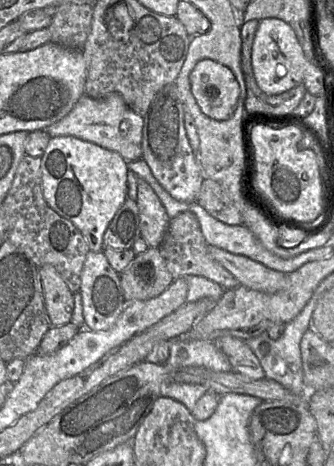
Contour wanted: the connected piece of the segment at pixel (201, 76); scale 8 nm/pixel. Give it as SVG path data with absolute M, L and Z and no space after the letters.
M211 59L200 60L189 76L191 92L201 111L223 121L233 115L240 87L233 72Z

